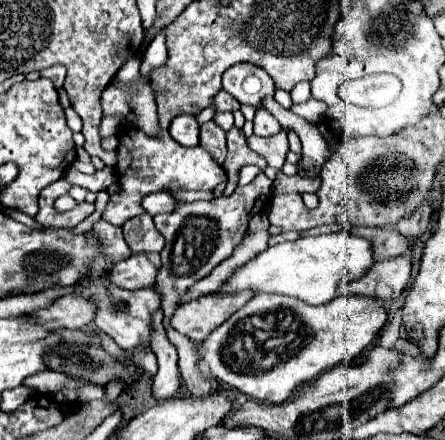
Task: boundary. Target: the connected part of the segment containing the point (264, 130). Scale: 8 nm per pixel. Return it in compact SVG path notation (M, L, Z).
M258 109L256 117L254 117L254 135L272 137L276 133L280 133L278 119L272 113L268 113L266 109Z

